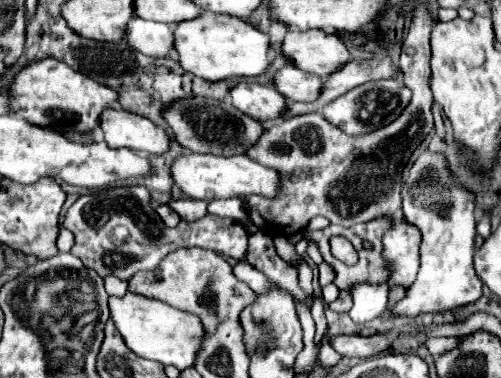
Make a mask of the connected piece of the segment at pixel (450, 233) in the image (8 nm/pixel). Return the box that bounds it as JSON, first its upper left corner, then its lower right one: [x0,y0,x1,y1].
[390,151,482,319]

